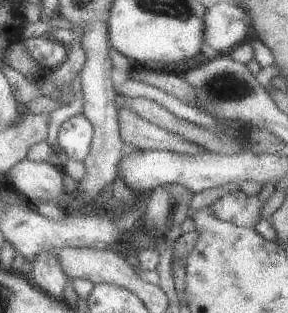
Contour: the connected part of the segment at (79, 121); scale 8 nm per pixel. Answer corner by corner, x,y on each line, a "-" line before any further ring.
83,113
69,117
58,129
57,148
66,152
69,159
84,162
92,133
92,124

